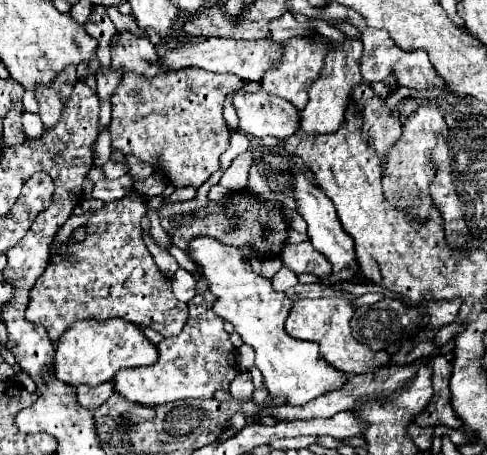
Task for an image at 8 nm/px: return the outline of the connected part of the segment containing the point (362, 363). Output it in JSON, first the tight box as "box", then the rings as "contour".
{"box":[285,295,389,375],"contour":[[[347,295],[341,297],[329,297],[329,299],[295,299],[293,307],[289,311],[289,317],[285,321],[285,329],[295,339],[307,339],[317,341],[321,347],[321,357],[349,373],[349,375],[363,375],[363,373],[375,373],[389,365],[389,353],[387,351],[371,351],[367,345],[361,345],[353,339],[349,321],[353,317],[353,307]]]}

